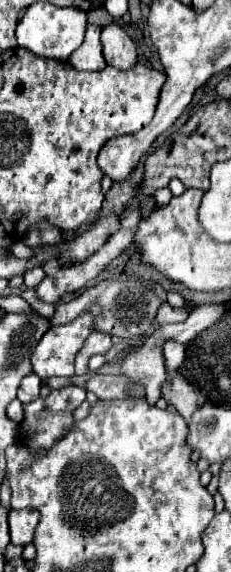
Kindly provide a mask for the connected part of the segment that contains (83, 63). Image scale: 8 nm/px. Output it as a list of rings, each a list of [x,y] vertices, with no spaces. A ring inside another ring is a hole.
[[[89,25],[85,41],[81,49],[75,49],[73,57],[69,57],[69,65],[75,69],[87,69],[87,71],[97,71],[105,69],[105,59],[101,53],[101,27]]]

